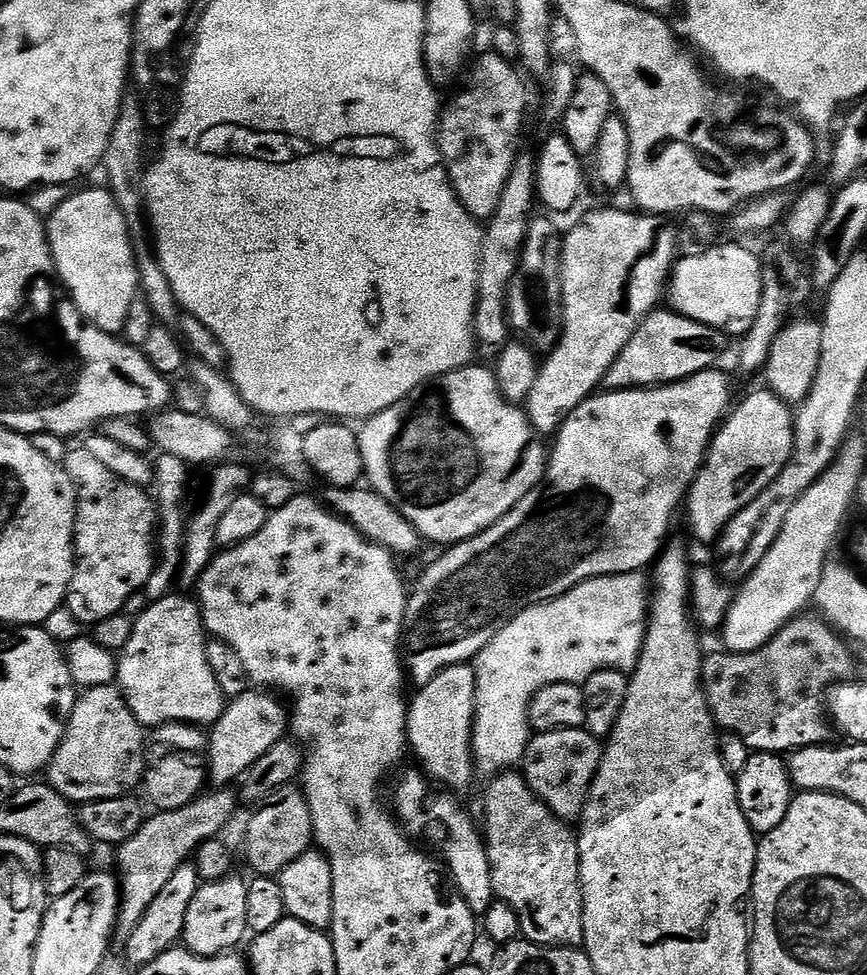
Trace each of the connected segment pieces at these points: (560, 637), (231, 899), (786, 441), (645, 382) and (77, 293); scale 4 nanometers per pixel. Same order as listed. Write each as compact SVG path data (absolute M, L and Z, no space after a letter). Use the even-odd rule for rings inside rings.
M643 571L623 572L617 576L599 576L593 580L584 580L578 586L574 586L570 591L556 596L552 600L543 600L540 604L531 604L526 610L522 610L512 621L502 626L502 630L496 632L494 639L490 641L482 651L476 655L474 667L476 670L476 720L472 724L472 758L474 768L487 778L495 778L501 772L515 769L524 759L524 752L528 748L530 739L530 725L528 722L528 707L538 690L542 686L550 686L558 682L567 684L583 685L584 681L590 678L599 668L617 668L619 672L631 674L636 669L636 663L640 657L640 651L644 645L644 630L648 622L648 605L650 603L650 580Z
M239 874L201 883L200 889L190 902L190 910L186 912L186 926L182 937L183 947L199 956L217 956L223 952L239 949L244 936L249 935L246 922L248 885L249 881L243 880Z
M761 390L761 392L752 392L744 401L737 403L735 407L729 411L726 419L721 423L717 433L712 438L711 444L708 446L708 455L704 458L704 466L700 469L692 486L688 490L686 497L686 508L688 504L688 528L692 531L692 536L702 543L711 545L713 542L719 541L720 535L724 533L724 528L730 521L740 513L746 506L750 506L750 502L754 502L754 498L758 498L758 494L762 494L762 490L766 490L778 478L778 474L782 474L782 470L788 465L788 460L792 457L792 446L796 443L796 430L794 427L793 409L782 398L778 398L774 393Z
M657 310L634 330L630 342L626 342L622 354L618 354L614 366L604 375L603 387L617 392L627 388L655 388L715 369L724 356L724 343L724 333L702 322L694 322L671 310Z
M104 186L88 188L85 192L73 191L71 196L47 217L46 231L52 261L56 263L56 275L59 283L64 283L63 291L78 306L89 324L104 332L123 333L126 314L130 314L130 302L134 302L138 295L138 281L126 222L122 218L122 210L118 210L118 202L114 202L112 193Z

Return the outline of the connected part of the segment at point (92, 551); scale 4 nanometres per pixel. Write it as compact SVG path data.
M83 446L73 447L62 467L74 482L77 498L74 537L76 569L68 587L66 609L81 625L94 626L106 618L123 613L124 603L136 591L139 593L150 579L154 569L154 529L158 516L154 511L153 497L145 489L122 482L122 478L110 474L110 470L106 470L106 466L96 461Z

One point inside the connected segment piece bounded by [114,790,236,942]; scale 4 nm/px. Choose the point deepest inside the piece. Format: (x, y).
(144, 864)

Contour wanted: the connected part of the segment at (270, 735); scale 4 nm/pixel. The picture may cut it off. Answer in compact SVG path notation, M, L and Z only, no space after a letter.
M249 690L236 700L227 701L224 712L207 733L206 776L216 786L232 786L239 781L274 746L286 736L286 712L280 709L275 695L264 690Z

